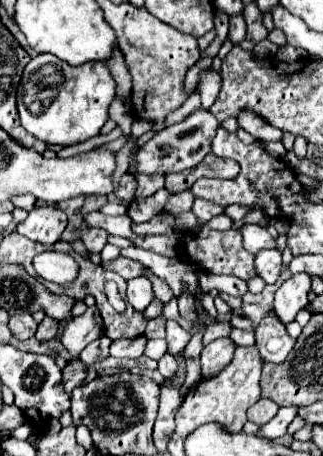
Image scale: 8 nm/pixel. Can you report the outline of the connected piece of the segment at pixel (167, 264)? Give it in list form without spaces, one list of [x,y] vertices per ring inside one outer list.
[[[127,247],[127,249],[121,249],[121,255],[129,257],[129,259],[137,259],[139,263],[143,263],[145,267],[149,267],[157,277],[165,279],[175,297],[181,297],[183,293],[195,297],[195,311],[197,311],[197,317],[201,317],[205,313],[205,309],[197,303],[197,275],[193,271],[191,265],[185,265],[183,261],[179,259],[167,259],[167,257],[161,257],[153,251],[145,251],[145,249],[139,249],[139,247]]]

